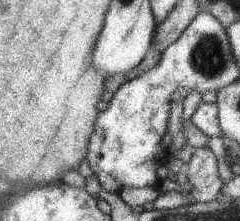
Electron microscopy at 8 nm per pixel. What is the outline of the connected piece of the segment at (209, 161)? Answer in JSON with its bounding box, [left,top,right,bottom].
[183,146,222,203]

